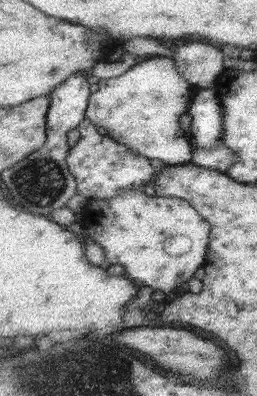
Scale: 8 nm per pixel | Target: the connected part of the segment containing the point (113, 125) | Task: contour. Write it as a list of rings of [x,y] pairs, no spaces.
[[[156,56],[132,65],[118,77],[101,79],[98,90],[92,93],[86,115],[88,120],[104,128],[108,135],[129,146],[132,151],[152,160],[157,158],[165,165],[184,165],[192,162],[196,147],[192,144],[190,132],[182,130],[180,118],[191,109],[198,90],[199,88],[188,82],[188,79],[180,72],[173,57]]]

